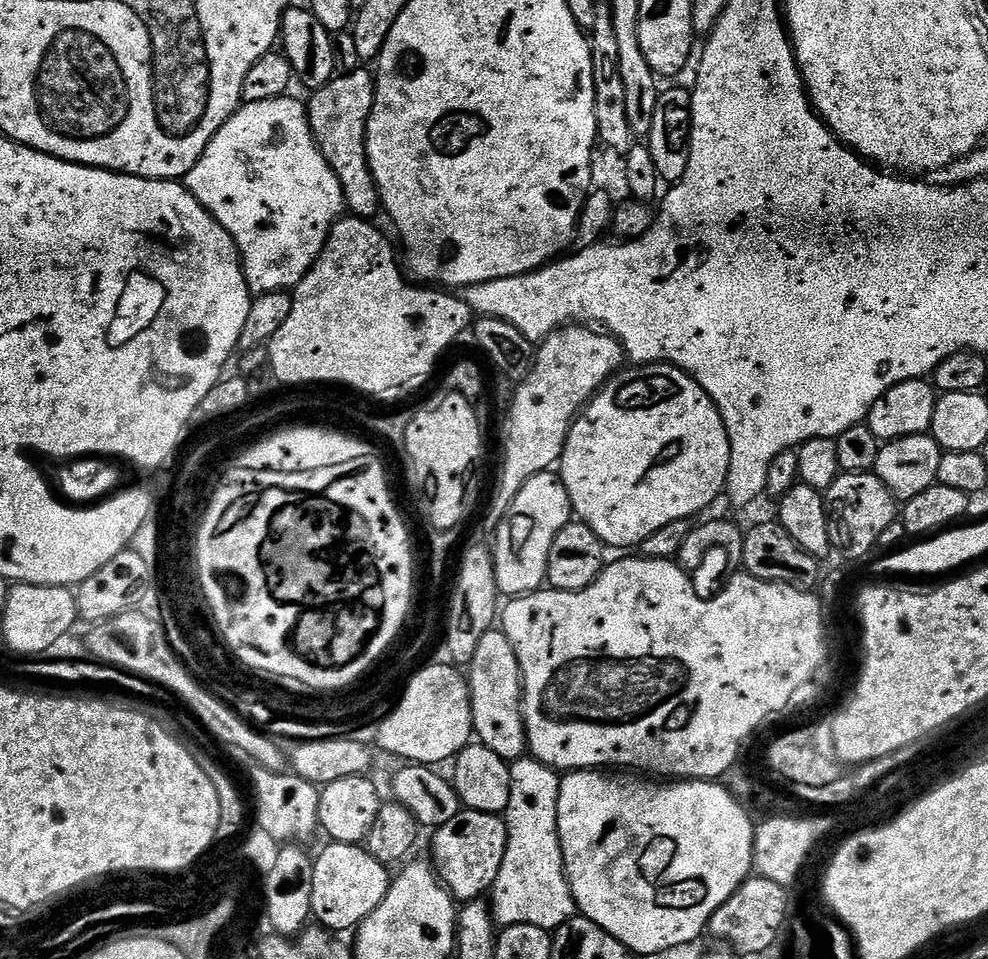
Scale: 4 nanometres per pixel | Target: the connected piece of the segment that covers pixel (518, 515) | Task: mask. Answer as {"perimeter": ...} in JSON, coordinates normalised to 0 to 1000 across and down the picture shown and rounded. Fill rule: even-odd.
{"perimeter":[[[556,490],[538,496],[536,503],[532,503],[528,507],[528,511],[524,511],[520,523],[512,535],[512,545],[507,544],[500,552],[502,571],[497,572],[498,588],[502,592],[502,612],[509,620],[511,617],[511,623],[533,621],[534,618],[548,616],[552,612],[555,604],[557,569],[561,569],[561,561],[565,561],[565,553],[569,553],[569,548],[573,548],[580,538],[579,525],[575,518],[573,507],[567,502],[567,497],[562,491]]]}

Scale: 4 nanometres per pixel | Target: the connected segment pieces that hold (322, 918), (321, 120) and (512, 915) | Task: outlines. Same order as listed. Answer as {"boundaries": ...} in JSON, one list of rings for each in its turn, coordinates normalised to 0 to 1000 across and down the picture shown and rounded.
{"boundaries":[[[[329,879],[324,894],[317,903],[317,943],[315,958],[323,967],[341,974],[352,974],[363,969],[364,962],[391,936],[395,921],[394,902],[383,899],[373,891],[371,883],[363,880]]],[[[365,69],[358,75],[339,78],[332,89],[317,95],[316,105],[310,108],[320,152],[346,194],[351,220],[360,227],[377,227],[387,217],[385,199],[372,168],[372,124],[381,101],[381,86],[370,71]]],[[[538,788],[519,794],[516,803],[516,836],[510,848],[514,878],[508,905],[496,930],[499,958],[508,968],[540,965],[559,972],[574,964],[585,949],[572,911],[564,868],[568,810]]]]}

